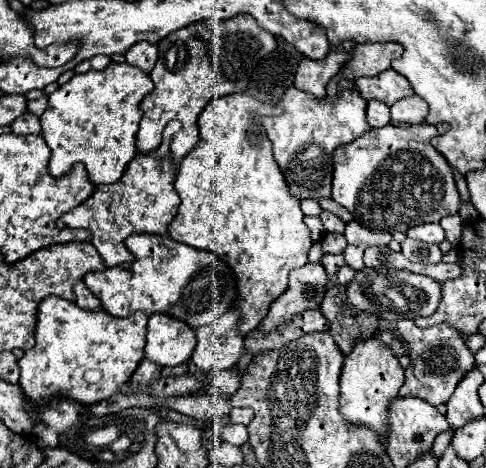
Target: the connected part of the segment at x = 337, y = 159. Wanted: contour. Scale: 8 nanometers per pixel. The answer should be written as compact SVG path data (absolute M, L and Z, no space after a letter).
M388 124L370 128L354 142L338 146L333 153L332 198L372 232L406 232L412 226L440 222L444 216L456 214L460 198L452 170L430 144L430 138L442 132L444 124Z

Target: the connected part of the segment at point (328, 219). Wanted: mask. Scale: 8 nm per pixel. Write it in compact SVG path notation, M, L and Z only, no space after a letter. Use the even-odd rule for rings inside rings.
M322 210L320 220L322 220L322 224L324 224L326 232L344 232L344 226L346 226L346 224L344 224L344 222L342 222L338 216L334 216L332 212Z

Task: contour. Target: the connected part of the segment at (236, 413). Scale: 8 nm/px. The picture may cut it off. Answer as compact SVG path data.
M232 408L232 410L230 410L230 420L232 420L234 424L244 424L244 426L248 426L252 418L254 418L254 412L252 412L252 410L246 410L246 408Z

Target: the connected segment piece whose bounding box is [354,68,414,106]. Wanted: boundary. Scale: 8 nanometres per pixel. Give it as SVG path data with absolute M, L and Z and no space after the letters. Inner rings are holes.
M392 68L380 72L374 78L358 78L354 82L354 88L364 100L380 100L388 106L406 96L414 96L408 80L398 72L394 72Z

